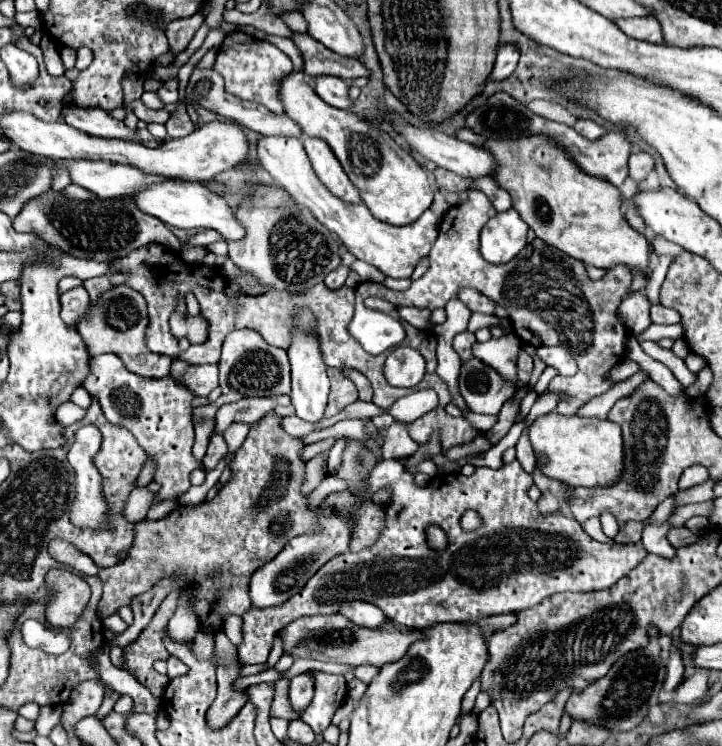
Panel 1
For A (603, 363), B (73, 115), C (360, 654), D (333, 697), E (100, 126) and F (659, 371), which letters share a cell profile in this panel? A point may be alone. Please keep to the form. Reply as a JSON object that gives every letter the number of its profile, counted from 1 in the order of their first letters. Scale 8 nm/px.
{"A":1,"B":2,"C":3,"D":4,"E":2,"F":5}

